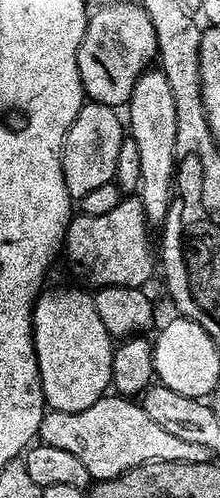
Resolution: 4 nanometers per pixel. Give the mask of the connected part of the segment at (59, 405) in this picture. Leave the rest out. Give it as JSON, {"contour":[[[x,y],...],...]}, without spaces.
{"contour":[[[85,288],[49,289],[39,293],[34,303],[34,350],[42,380],[42,394],[46,397],[47,406],[53,411],[84,411],[84,407],[92,407],[92,403],[96,403],[111,388],[115,342],[104,323],[100,323],[94,298],[89,292],[85,293]]]}

